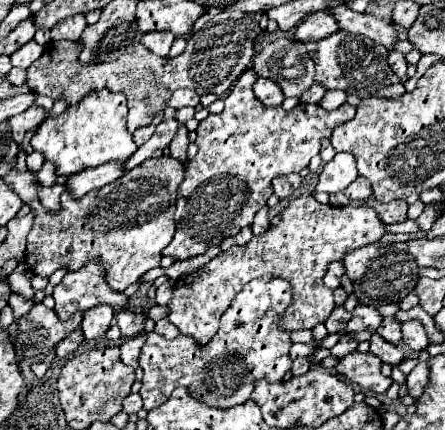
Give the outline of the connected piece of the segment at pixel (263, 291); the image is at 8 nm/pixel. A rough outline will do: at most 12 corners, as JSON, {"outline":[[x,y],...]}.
{"outline":[[290,283],[236,295],[208,345],[154,331],[140,351],[144,409],[176,387],[216,409],[292,367],[278,323]]}

